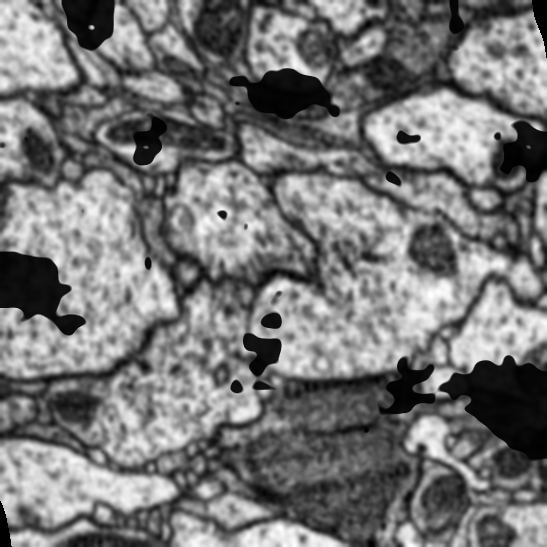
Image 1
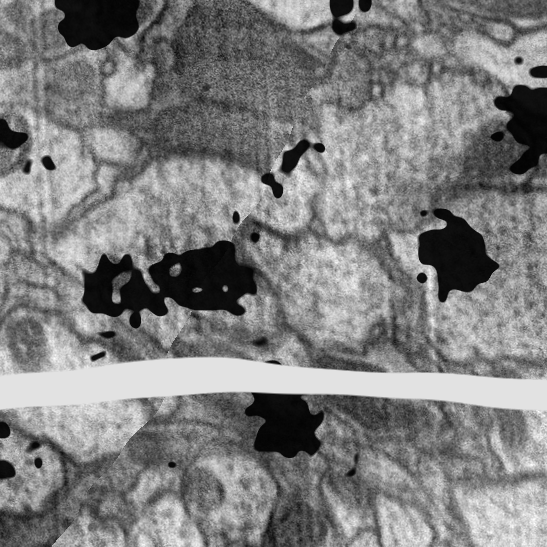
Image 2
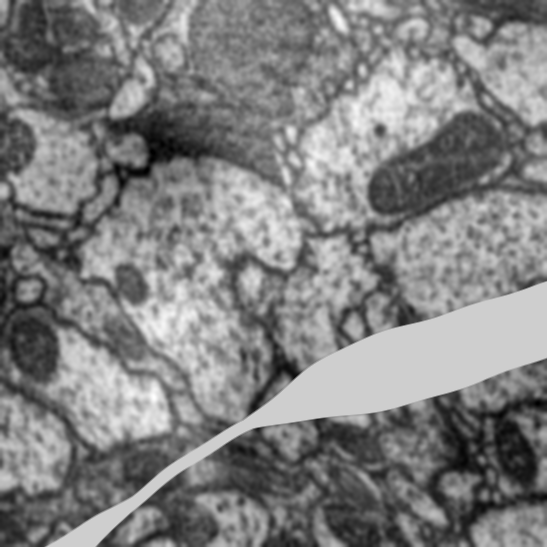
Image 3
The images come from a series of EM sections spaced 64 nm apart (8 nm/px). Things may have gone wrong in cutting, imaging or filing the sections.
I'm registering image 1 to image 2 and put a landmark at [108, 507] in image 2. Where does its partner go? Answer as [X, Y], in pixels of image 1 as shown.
[411, 3]

